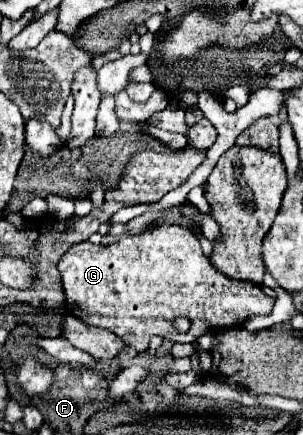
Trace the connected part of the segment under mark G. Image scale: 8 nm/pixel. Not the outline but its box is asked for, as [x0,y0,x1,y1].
[59,225,275,351]

